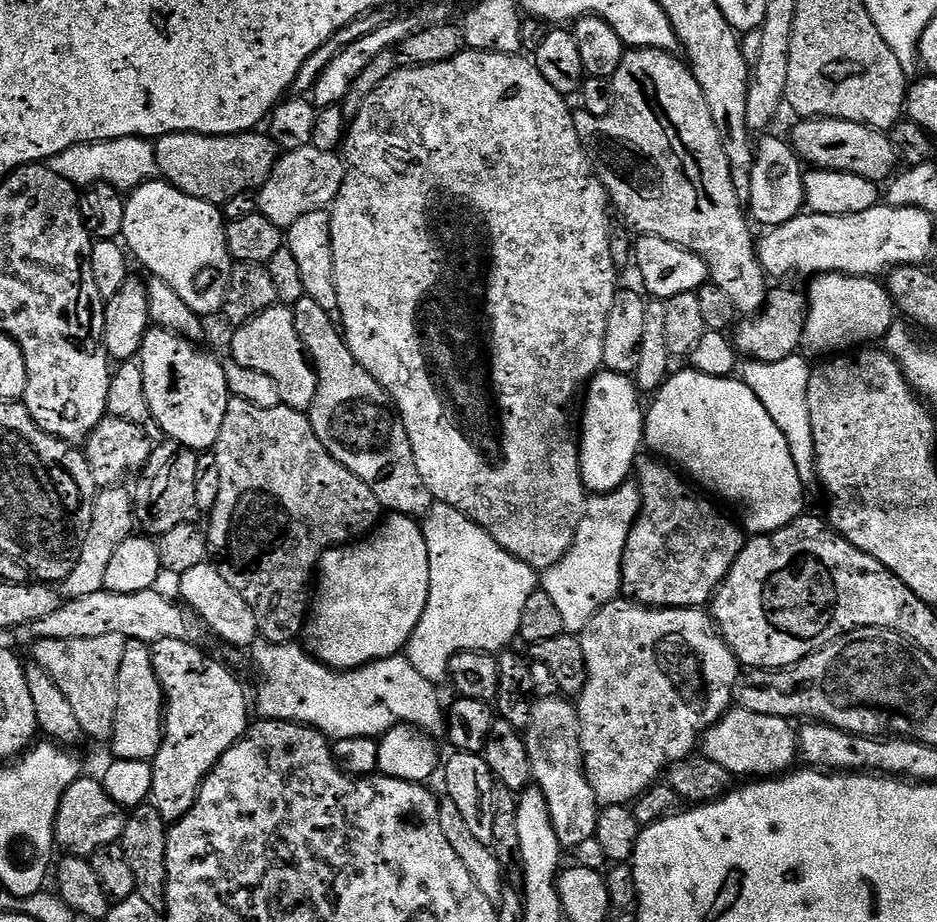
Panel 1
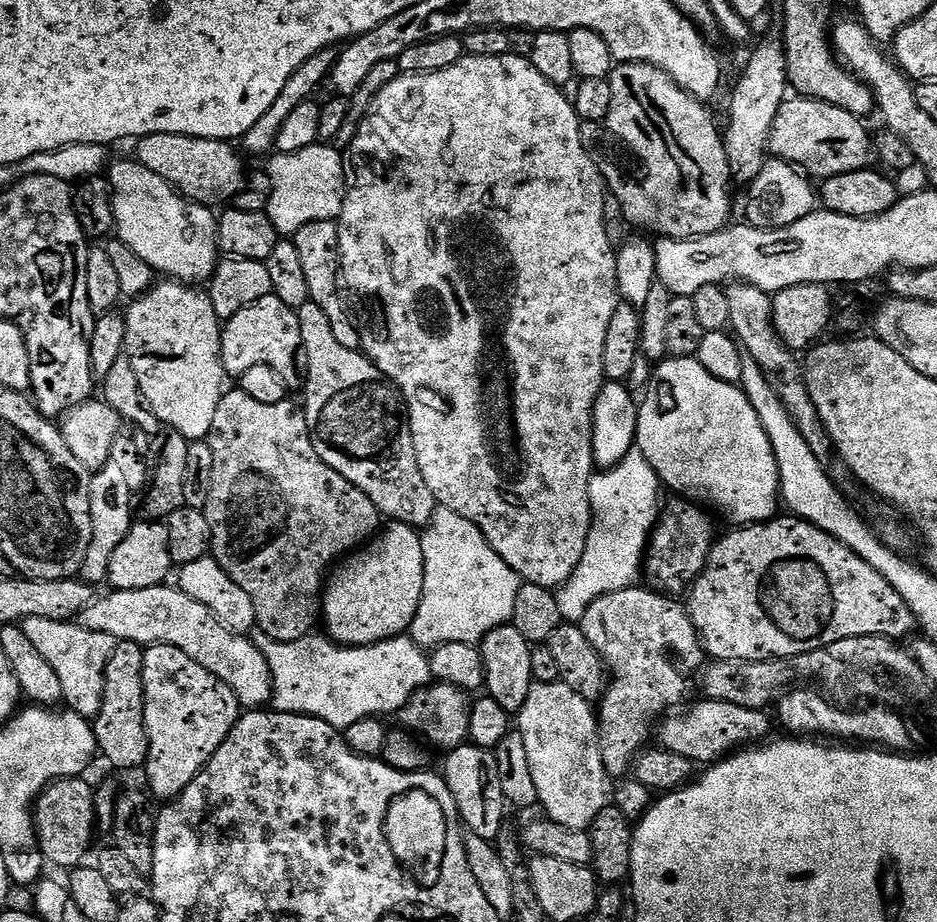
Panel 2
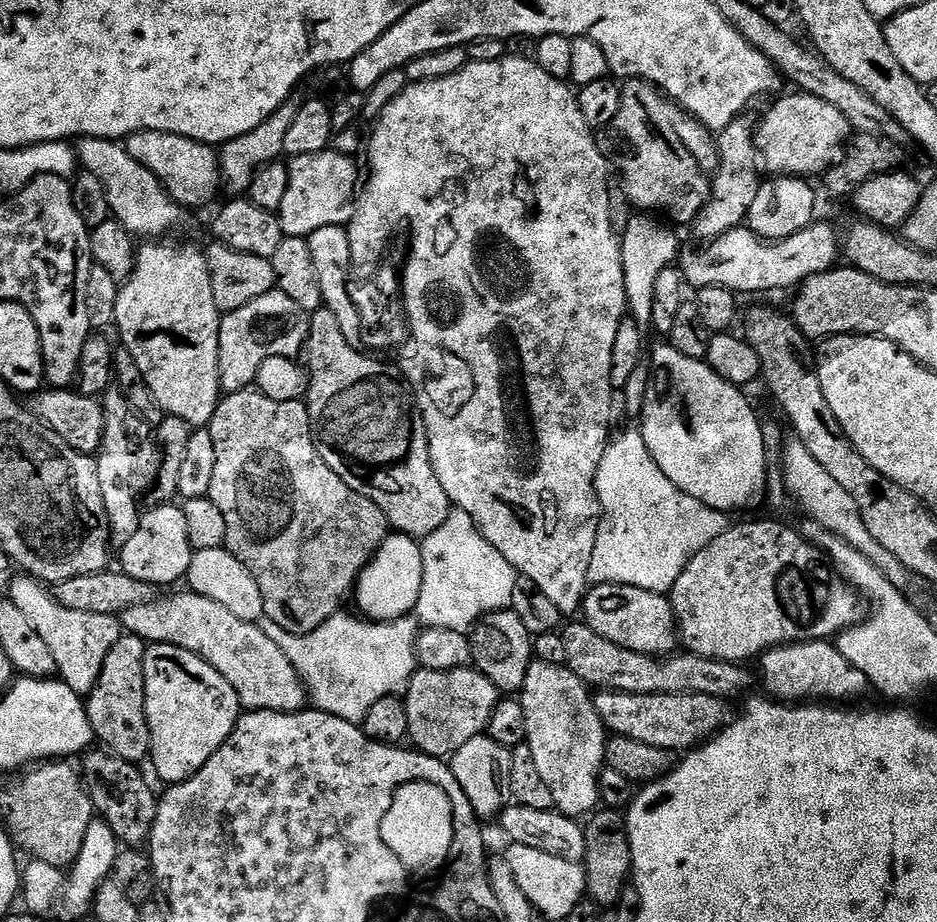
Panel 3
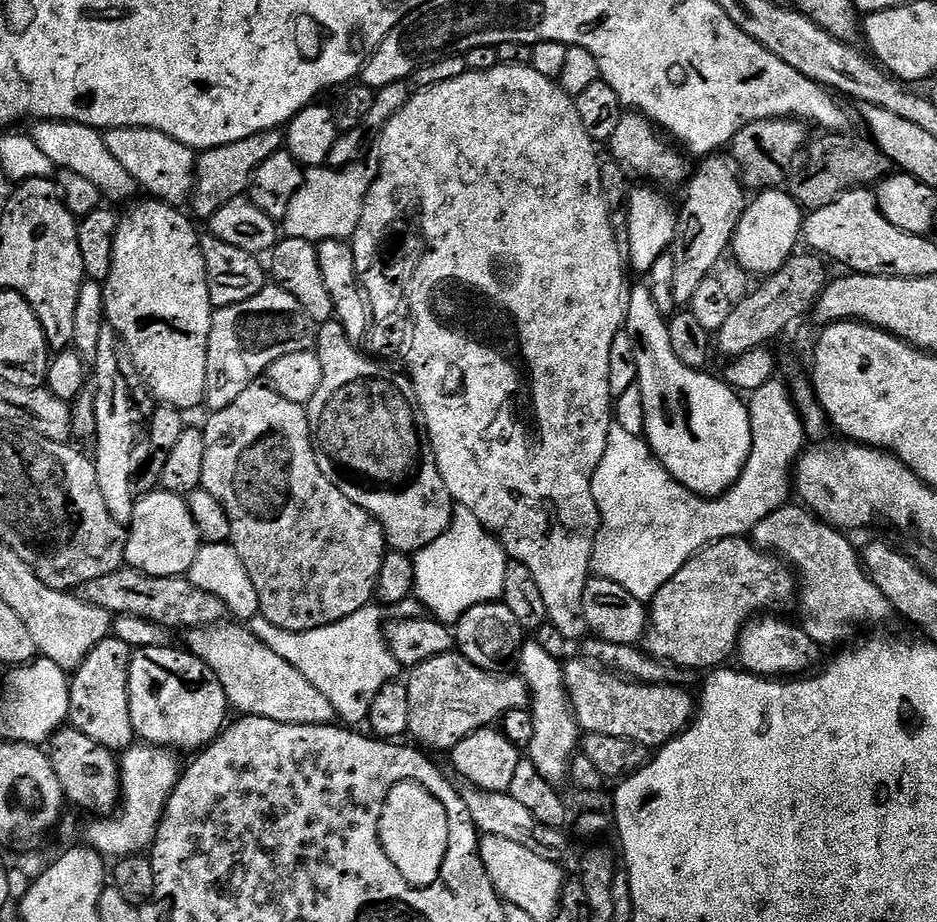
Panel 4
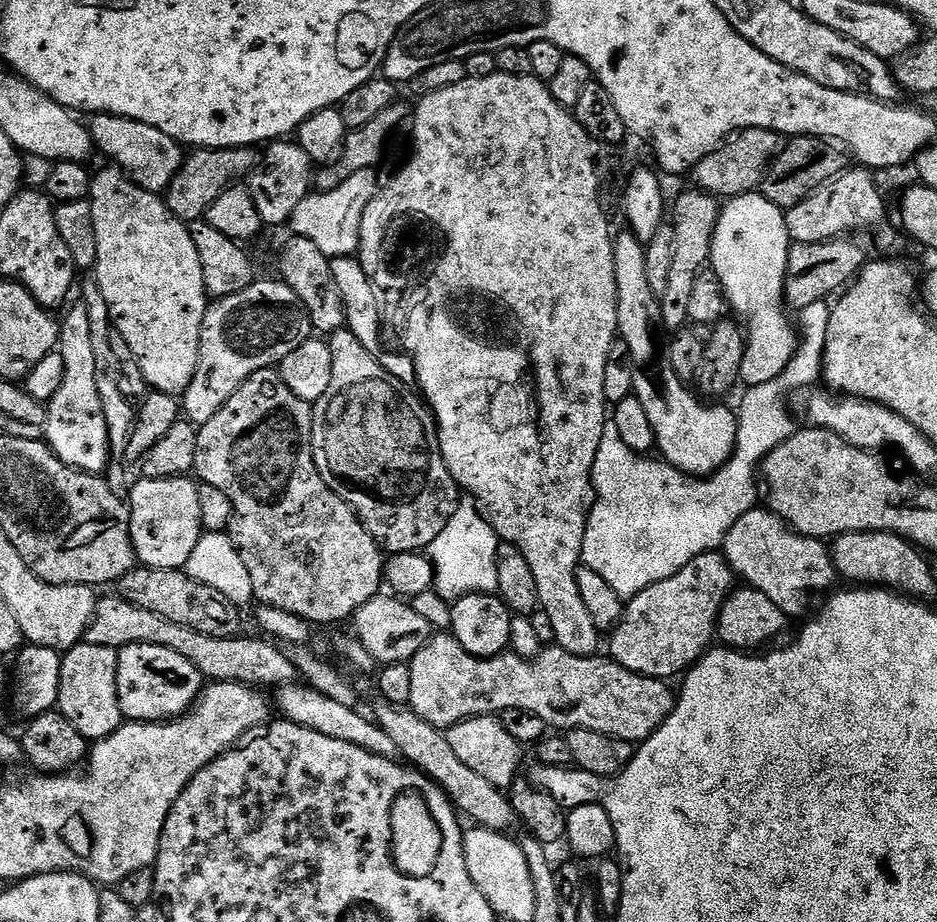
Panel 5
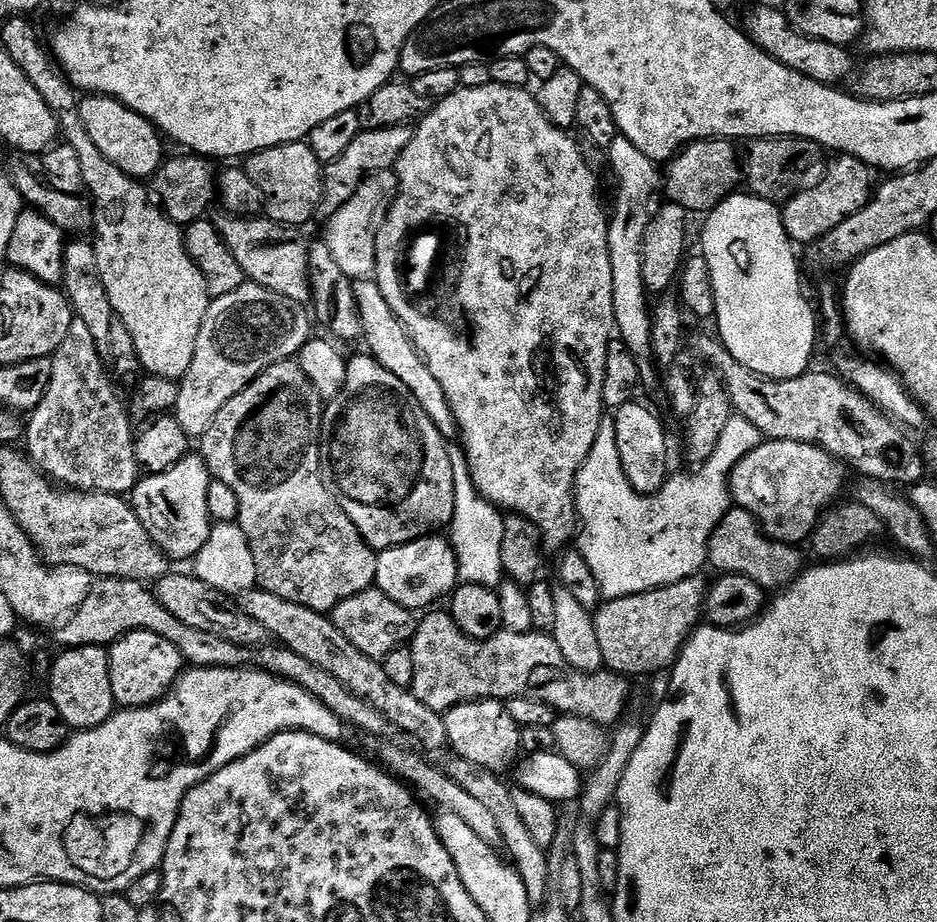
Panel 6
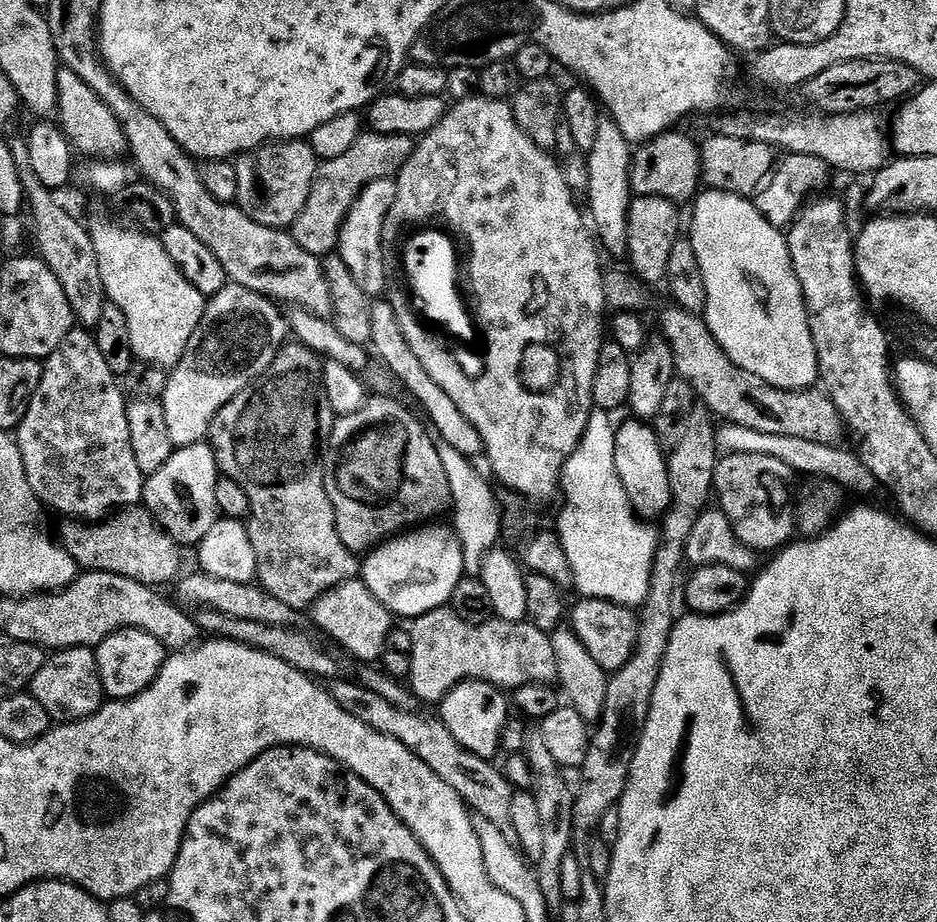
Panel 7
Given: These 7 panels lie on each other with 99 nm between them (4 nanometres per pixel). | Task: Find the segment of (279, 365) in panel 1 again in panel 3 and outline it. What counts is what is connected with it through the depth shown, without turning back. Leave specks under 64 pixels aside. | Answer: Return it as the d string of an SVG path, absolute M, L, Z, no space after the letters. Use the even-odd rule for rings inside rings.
M278 290L254 298L242 310L227 313L220 322L220 387L225 393L247 389L256 372L271 356L292 356L305 347L308 339L309 313Z

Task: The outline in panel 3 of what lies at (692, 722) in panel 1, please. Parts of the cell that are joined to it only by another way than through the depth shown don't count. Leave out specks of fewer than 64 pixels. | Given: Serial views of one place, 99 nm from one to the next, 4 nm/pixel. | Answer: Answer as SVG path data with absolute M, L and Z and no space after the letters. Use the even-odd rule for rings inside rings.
M598 584L589 587L584 594L582 620L590 626L590 630L594 630L594 634L602 634L602 638L626 650L634 650L647 656L663 656L675 653L678 648L676 614L669 597L642 590L638 586Z

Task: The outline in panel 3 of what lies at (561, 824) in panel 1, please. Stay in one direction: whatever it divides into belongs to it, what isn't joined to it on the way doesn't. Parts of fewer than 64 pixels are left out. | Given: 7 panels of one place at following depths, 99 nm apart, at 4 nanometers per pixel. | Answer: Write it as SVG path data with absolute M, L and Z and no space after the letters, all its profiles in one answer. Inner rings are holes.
M534 660L527 671L526 682L521 688L520 701L526 719L525 745L534 757L538 775L545 781L550 794L553 795L555 811L572 819L591 815L600 802L599 775L606 762L605 746L608 731L601 721L601 716L597 714L595 701L588 686L565 665Z

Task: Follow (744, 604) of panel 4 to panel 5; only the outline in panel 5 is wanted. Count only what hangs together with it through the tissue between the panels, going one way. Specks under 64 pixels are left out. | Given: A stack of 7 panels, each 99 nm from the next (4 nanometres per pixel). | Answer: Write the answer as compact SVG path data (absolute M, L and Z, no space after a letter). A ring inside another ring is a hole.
M719 551L703 552L698 558L694 558L678 574L666 578L662 582L654 582L646 590L642 590L636 596L631 597L625 603L624 613L620 616L615 628L611 629L612 641L607 641L611 659L617 660L626 670L634 674L649 676L655 680L671 681L671 676L679 677L687 673L692 665L703 658L705 652L713 647L717 639L716 621L720 618L722 606L728 600L728 595L734 590L734 573L732 567Z

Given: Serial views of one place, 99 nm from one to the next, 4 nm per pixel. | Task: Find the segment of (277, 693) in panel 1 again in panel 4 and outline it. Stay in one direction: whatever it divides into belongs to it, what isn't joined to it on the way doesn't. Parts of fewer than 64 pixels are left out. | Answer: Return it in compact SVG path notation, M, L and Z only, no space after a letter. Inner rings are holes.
M376 606L358 610L358 614L342 618L342 622L305 632L282 630L262 615L253 618L250 627L252 633L270 646L270 650L282 654L290 666L297 668L317 690L322 690L322 694L330 698L337 717L348 726L363 725L370 714L370 706L374 706L378 690L402 672L402 666L388 648L382 624L380 628L380 612Z

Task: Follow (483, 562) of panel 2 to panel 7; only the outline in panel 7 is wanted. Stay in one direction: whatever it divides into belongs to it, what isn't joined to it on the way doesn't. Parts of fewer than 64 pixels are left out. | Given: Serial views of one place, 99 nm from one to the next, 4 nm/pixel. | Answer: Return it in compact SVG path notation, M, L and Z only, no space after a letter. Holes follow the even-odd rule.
M440 440L437 443L438 458L442 458L442 466L446 466L446 478L450 478L450 494L452 507L450 509L451 523L454 525L456 537L460 540L464 555L464 571L468 574L479 573L483 560L497 547L502 540L502 525L500 522L500 504L496 501L493 485L488 485L480 477L473 461L467 456L458 454L450 442Z

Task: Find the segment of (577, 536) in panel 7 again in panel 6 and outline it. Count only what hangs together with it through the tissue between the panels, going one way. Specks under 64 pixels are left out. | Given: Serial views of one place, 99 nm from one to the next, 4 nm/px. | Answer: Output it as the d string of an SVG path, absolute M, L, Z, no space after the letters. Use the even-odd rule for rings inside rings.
M605 414L598 438L576 475L578 551L596 579L599 595L617 600L697 575L700 567L708 564L708 542L714 530L734 504L729 476L761 443L758 426L734 414L703 466L689 476L669 475L659 492L644 495L632 488L623 472L615 444L615 422Z

